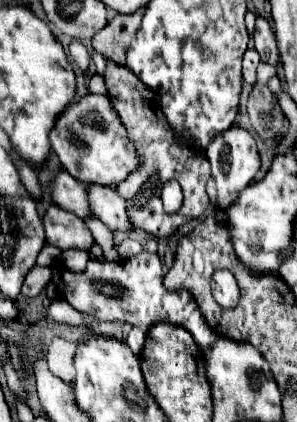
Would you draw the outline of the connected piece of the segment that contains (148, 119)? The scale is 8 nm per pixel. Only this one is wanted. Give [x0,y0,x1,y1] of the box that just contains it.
[103,60,211,238]

